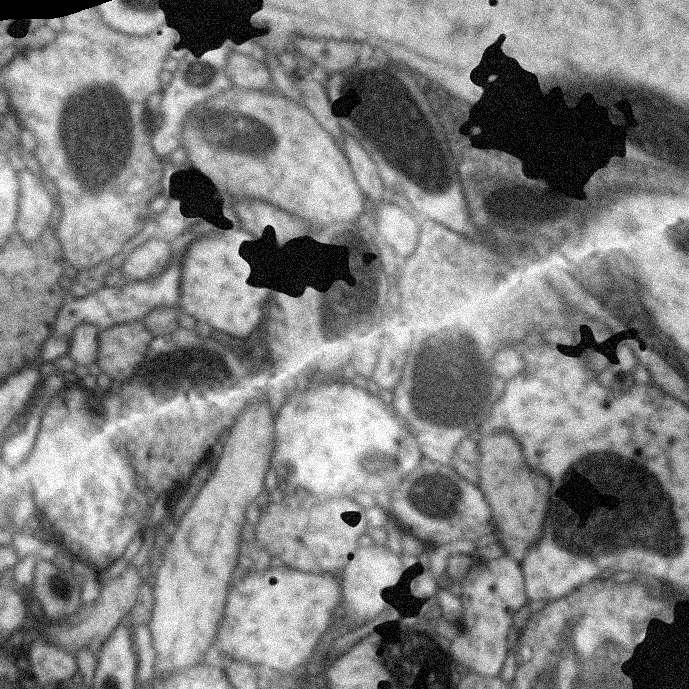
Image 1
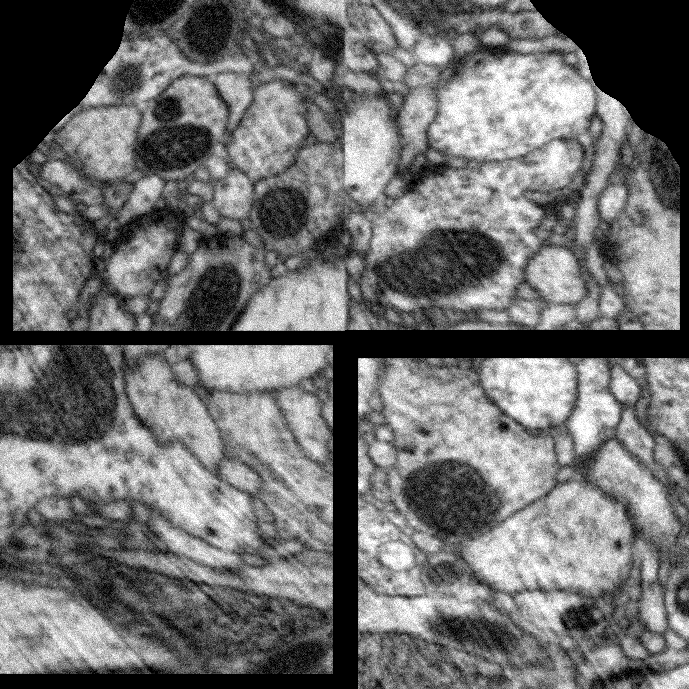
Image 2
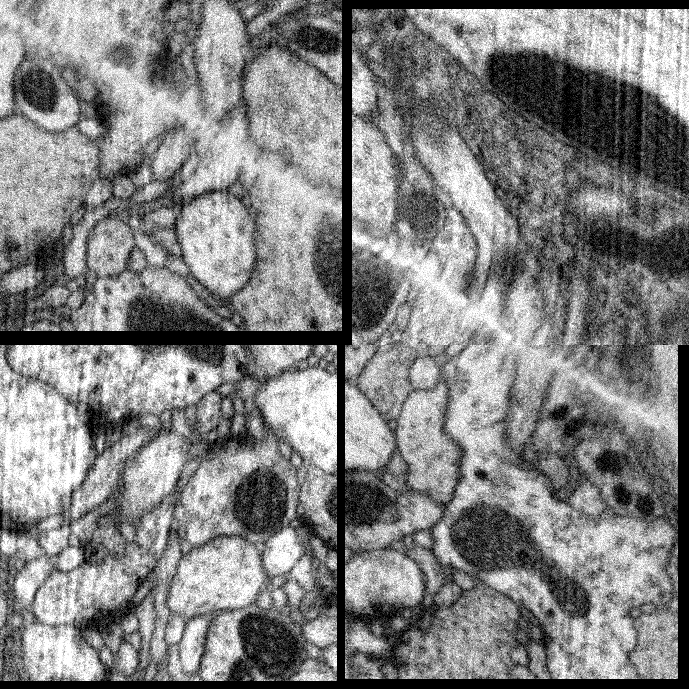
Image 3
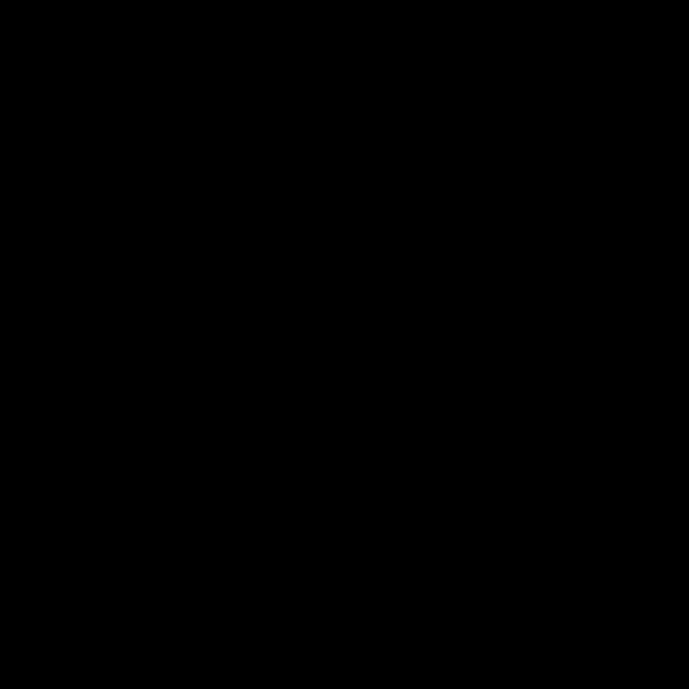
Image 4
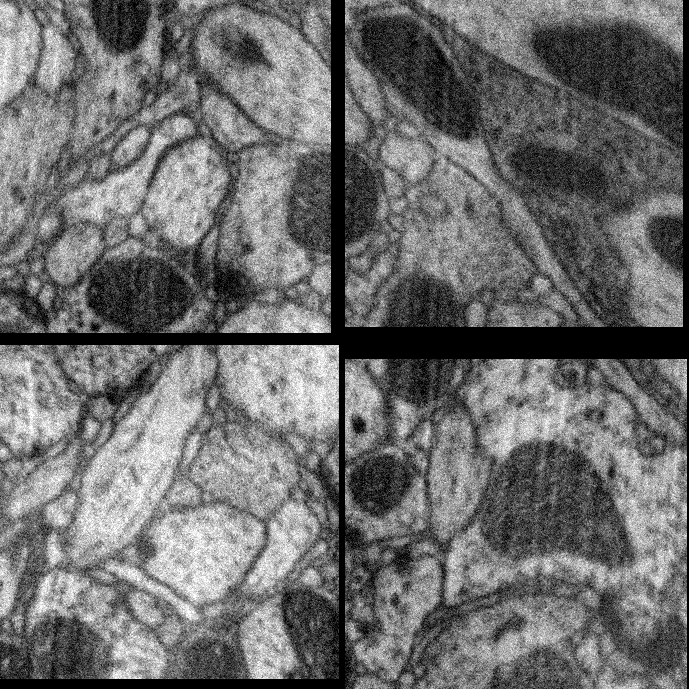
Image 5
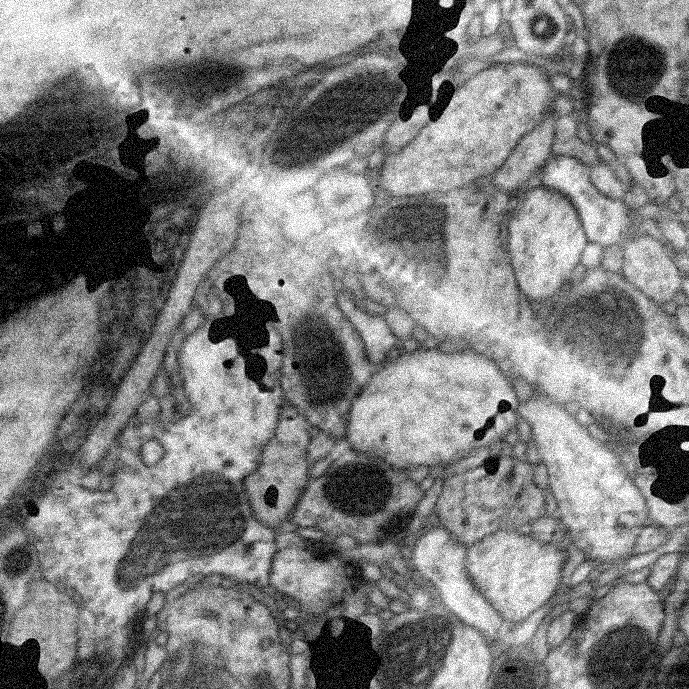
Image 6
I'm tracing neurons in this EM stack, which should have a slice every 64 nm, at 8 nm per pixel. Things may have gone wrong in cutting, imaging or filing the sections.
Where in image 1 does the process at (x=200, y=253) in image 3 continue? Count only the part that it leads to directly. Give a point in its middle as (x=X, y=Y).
(x=230, y=278)

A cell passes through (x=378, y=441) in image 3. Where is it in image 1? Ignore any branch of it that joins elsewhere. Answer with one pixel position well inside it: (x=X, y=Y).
(x=334, y=439)

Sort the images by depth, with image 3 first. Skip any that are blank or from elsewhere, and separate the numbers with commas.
3, 2, 6, 5, 1

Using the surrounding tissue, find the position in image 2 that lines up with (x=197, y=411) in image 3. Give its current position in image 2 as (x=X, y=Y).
(x=365, y=221)

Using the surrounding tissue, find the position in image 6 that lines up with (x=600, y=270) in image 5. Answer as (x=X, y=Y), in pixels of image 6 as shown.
(x=147, y=279)

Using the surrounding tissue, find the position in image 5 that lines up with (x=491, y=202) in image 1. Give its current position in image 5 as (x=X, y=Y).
(x=509, y=157)

